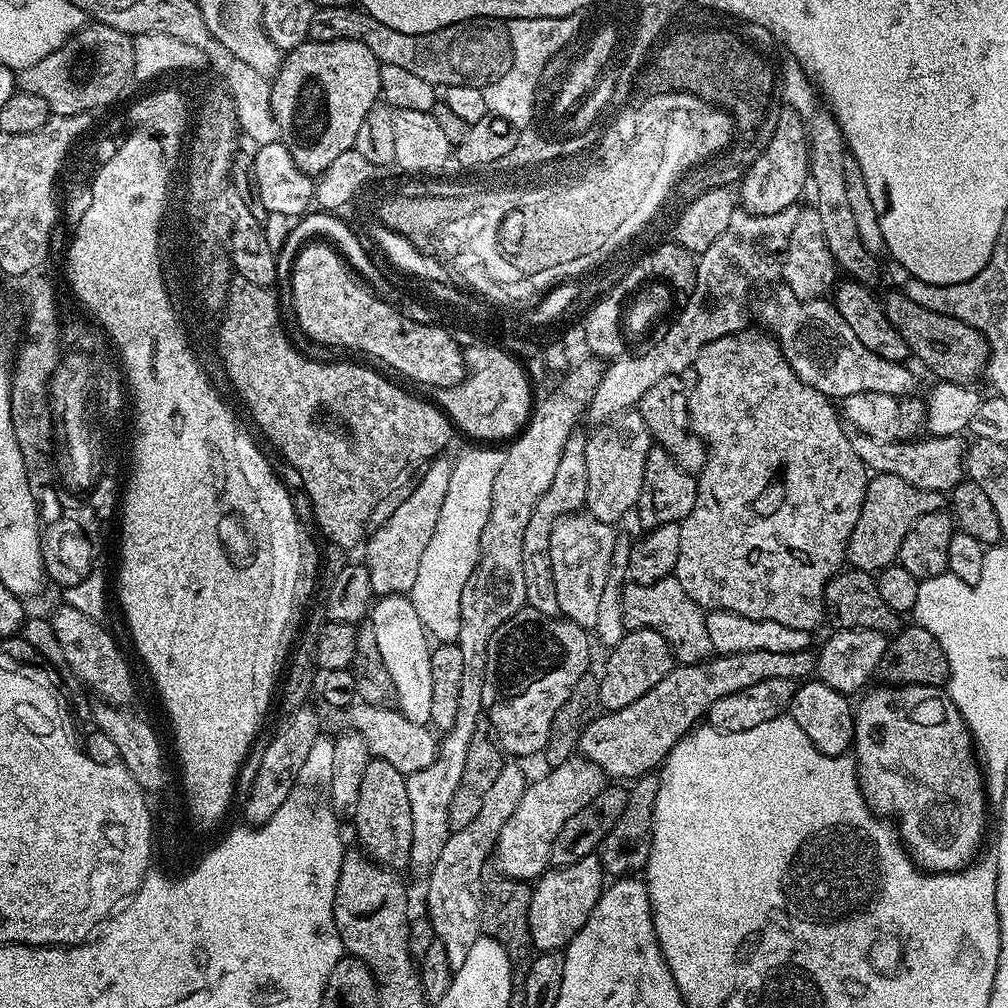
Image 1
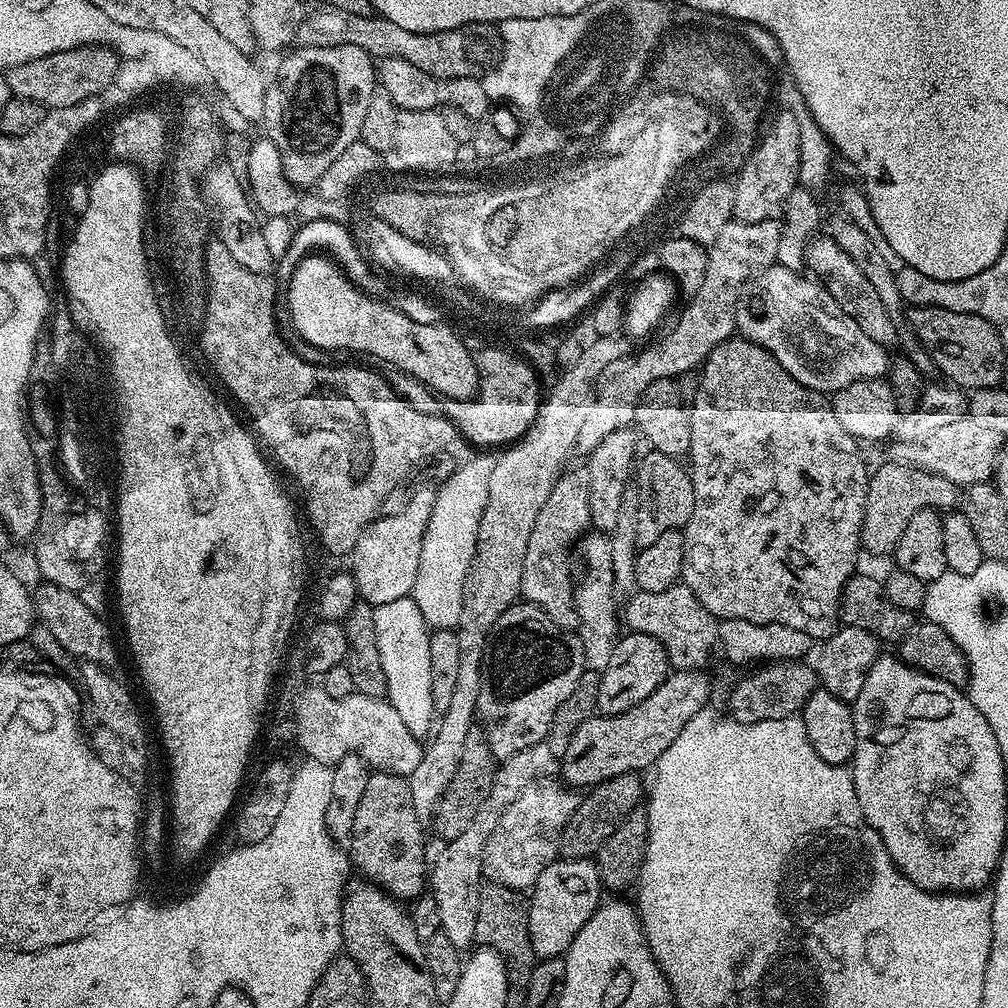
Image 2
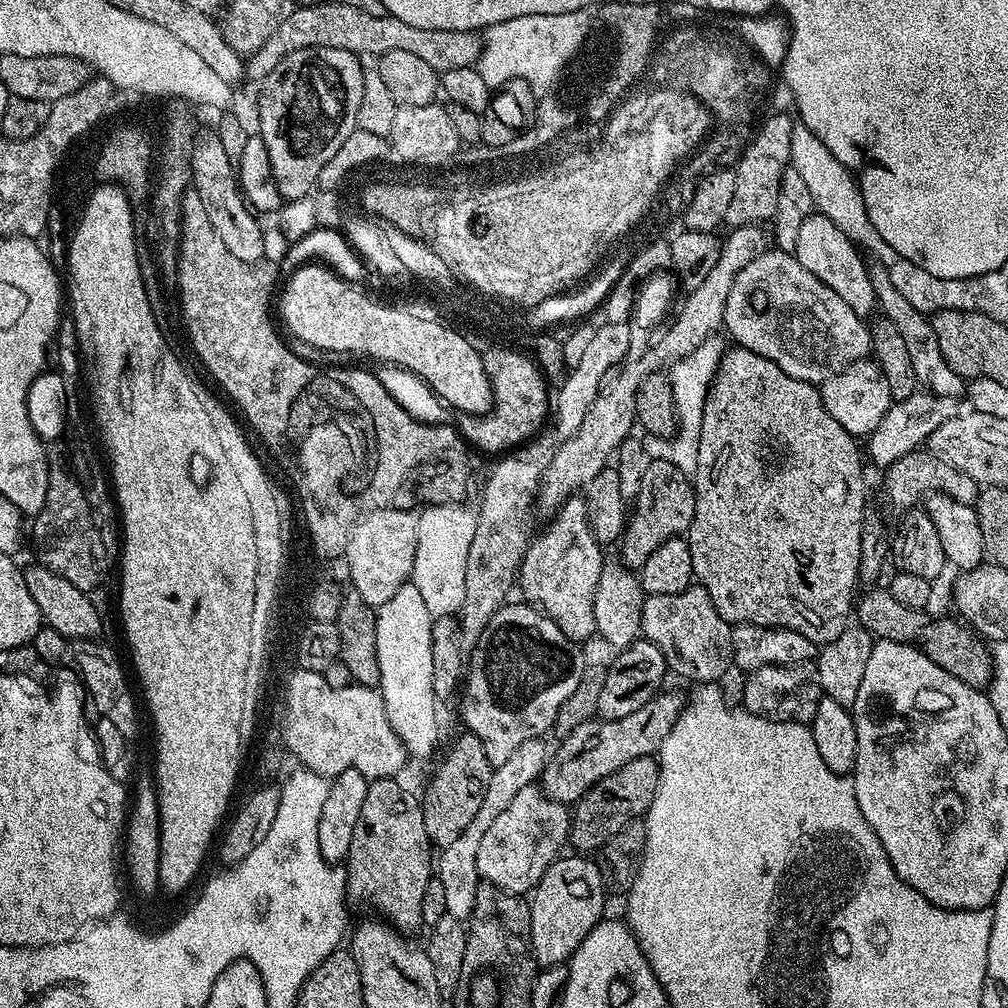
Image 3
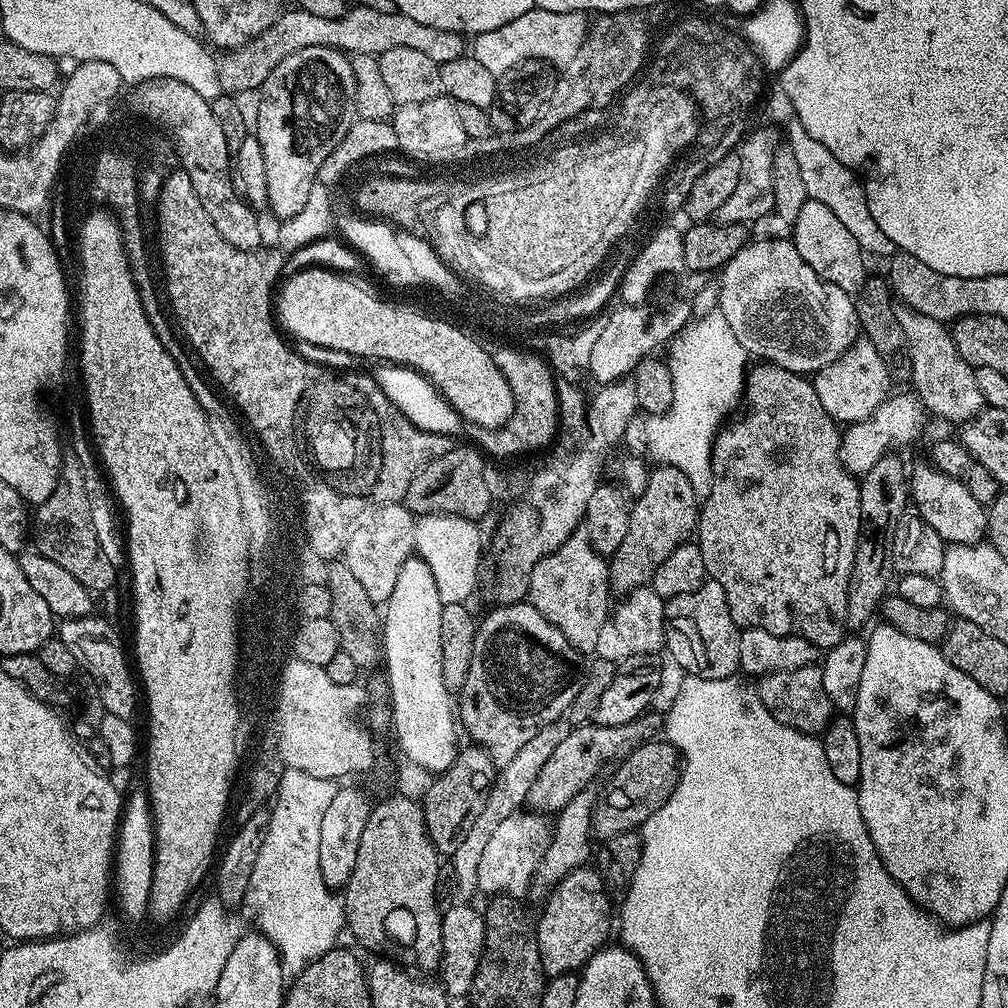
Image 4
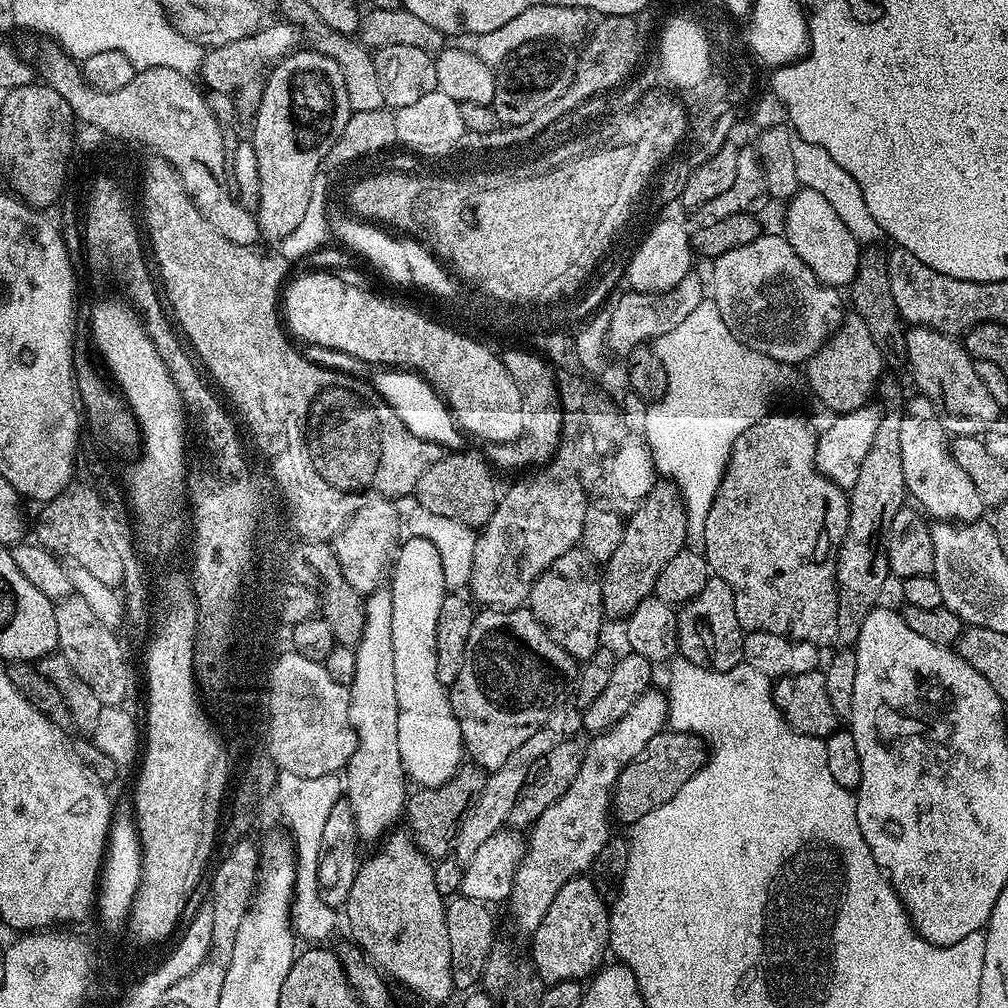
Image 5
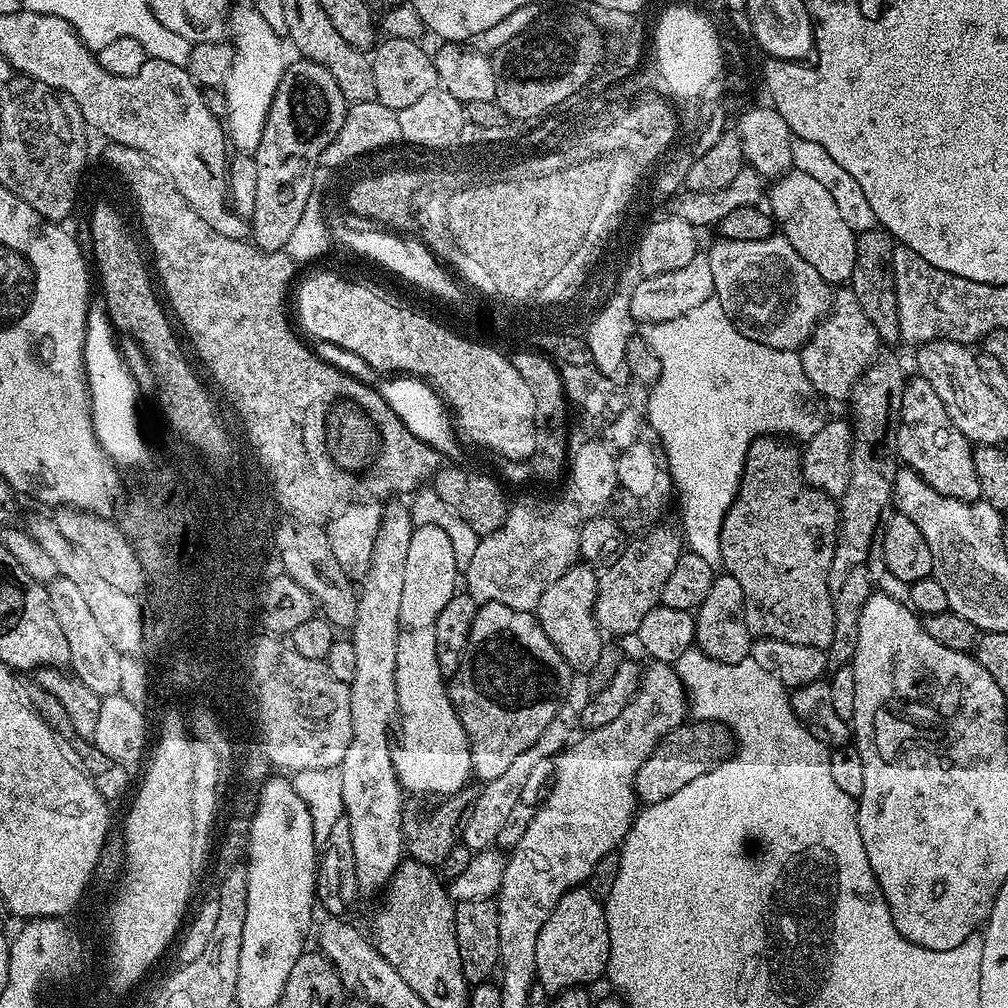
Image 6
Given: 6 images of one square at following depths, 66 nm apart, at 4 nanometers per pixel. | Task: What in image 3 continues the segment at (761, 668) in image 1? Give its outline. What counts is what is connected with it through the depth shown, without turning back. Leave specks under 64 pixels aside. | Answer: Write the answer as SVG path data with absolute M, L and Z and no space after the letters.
M661 691L642 710L634 710L634 714L626 714L626 718L617 720L602 720L593 718L582 722L578 730L559 741L557 747L544 767L544 773L539 778L539 787L544 789L554 802L575 805L602 778L614 774L626 762L634 762L634 758L643 756L655 757L660 751L662 742L670 730L674 730L674 722L680 717L686 700L676 692Z

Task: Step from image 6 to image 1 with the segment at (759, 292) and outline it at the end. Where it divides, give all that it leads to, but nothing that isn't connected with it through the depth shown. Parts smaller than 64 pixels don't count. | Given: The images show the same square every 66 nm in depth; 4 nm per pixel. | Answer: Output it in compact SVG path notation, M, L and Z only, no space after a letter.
M783 286L777 288L777 292L770 293L760 304L760 316L764 319L762 328L778 342L786 362L790 362L794 374L798 374L798 378L802 378L802 382L814 386L814 390L818 390L829 398L843 398L862 392L877 392L903 398L911 396L917 391L916 376L907 368L908 364L887 361L886 358L879 357L872 350L868 350L858 340L853 330L850 330L834 303L824 298L800 300L790 289Z

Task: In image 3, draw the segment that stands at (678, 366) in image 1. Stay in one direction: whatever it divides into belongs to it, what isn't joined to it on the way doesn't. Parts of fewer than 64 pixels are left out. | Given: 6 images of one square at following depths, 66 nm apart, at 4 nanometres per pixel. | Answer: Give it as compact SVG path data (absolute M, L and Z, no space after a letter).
M747 224L741 228L731 229L723 237L718 254L718 262L706 274L706 282L702 286L691 289L680 308L676 321L660 336L660 341L653 348L648 348L637 360L625 359L616 364L606 374L602 374L602 382L598 386L598 394L586 410L586 418L582 418L582 426L571 438L561 446L550 458L550 466L540 479L540 489L536 492L535 507L545 512L545 517L551 518L559 512L560 507L566 503L568 497L577 490L587 489L592 481L609 463L610 457L617 451L625 439L633 435L636 424L636 395L638 386L650 374L664 372L671 369L683 358L689 356L701 342L709 336L719 333L724 322L726 298L730 296L730 286L734 278L754 257L769 251L770 236L761 225Z

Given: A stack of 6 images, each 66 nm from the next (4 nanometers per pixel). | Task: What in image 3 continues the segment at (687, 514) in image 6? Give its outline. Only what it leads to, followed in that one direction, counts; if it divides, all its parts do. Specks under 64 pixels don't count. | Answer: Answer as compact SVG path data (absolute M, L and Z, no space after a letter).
M713 334L692 351L689 356L683 356L679 362L672 365L670 379L674 390L674 406L676 407L675 433L667 438L662 436L648 436L643 441L646 451L654 460L665 460L678 470L692 474L696 471L698 462L698 437L702 426L702 410L708 397L708 391L712 385L712 379L716 377L716 371L720 360L724 357L726 344L720 341L719 335Z

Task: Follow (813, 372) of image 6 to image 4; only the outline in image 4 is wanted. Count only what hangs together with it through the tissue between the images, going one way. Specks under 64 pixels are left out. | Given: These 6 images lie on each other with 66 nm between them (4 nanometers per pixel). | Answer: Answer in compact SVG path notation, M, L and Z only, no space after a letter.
M858 338L830 366L826 366L821 372L815 373L812 385L818 394L818 402L822 402L822 410L830 414L830 418L835 420L837 425L847 426L857 424L863 420L868 420L882 406L882 402L887 400L890 389L894 382L890 374L886 374L886 365L882 363L882 354L874 350L874 342Z

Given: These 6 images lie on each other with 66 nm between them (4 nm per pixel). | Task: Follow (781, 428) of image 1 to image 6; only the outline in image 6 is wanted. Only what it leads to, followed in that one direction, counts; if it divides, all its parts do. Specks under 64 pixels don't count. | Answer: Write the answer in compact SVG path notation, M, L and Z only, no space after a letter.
M760 436L748 447L740 489L722 522L720 564L742 586L744 617L753 637L778 638L782 642L798 642L798 646L827 650L834 638L834 606L830 602L828 575L840 529L840 509L833 497L804 481L800 453L795 443L775 436Z

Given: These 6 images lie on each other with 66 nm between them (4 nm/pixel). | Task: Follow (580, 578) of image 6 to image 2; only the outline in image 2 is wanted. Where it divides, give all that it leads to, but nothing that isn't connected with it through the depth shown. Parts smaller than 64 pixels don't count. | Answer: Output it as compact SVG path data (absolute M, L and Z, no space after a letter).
M561 471L560 479L550 490L550 498L546 498L538 518L534 518L534 530L530 530L530 542L526 546L526 562L522 566L520 591L527 603L541 608L557 626L572 630L577 627L578 621L574 576L572 580L572 560L568 557L568 544L575 545L589 531L592 519L587 471L568 471Z

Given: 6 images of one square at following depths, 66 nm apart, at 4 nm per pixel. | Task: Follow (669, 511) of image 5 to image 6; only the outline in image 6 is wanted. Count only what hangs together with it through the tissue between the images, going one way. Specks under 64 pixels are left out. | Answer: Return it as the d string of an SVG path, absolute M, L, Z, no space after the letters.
M652 528L646 531L633 535L625 543L622 554L618 554L618 558L599 573L596 581L596 624L601 633L609 637L639 633L642 618L646 618L646 614L650 614L650 610L660 604L662 586L666 586L666 578L670 578L674 562L678 562L680 557L682 536L677 529L677 533L672 528Z

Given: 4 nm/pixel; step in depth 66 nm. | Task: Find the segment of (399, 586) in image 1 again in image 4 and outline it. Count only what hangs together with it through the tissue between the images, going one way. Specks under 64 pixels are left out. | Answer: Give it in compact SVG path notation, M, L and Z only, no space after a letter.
M403 503L380 504L379 507L373 509L372 516L374 516L374 519L371 520L370 526L366 528L360 526L353 531L350 538L352 544L350 544L350 551L348 553L350 558L348 558L348 562L350 562L352 572L358 576L358 580L366 586L370 600L374 601L377 606L380 606L387 603L390 594L393 593L394 585L398 574L402 570L402 566L413 555L413 526L415 519L413 513L409 512Z

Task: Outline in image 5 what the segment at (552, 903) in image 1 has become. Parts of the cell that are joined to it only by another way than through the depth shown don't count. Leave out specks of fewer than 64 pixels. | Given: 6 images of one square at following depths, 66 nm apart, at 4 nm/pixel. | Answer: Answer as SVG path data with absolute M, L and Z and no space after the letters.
M591 875L570 878L570 882L558 890L554 902L550 902L550 910L546 910L546 918L542 918L538 930L530 936L530 959L545 985L567 980L587 981L605 963L604 952L606 956L610 948L609 911L609 905L598 894Z

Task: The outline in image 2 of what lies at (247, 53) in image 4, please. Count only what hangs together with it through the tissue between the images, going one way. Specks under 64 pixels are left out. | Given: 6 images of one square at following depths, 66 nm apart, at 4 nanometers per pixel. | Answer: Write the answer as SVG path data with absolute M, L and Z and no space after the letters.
M323 3L317 8L309 7L305 11L296 31L295 43L301 48L358 46L373 58L403 58L404 61L418 66L418 70L426 70L426 74L441 82L450 78L470 78L478 75L493 61L495 45L491 23L467 24L441 32L415 32L397 26L383 16L350 14L346 10L338 10L338 6L326 6Z

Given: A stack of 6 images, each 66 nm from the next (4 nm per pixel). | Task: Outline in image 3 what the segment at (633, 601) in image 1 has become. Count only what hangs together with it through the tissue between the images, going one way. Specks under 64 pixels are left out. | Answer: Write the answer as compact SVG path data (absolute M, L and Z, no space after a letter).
M689 586L678 594L645 595L640 631L662 650L669 669L695 682L716 682L732 663L732 628L718 614L706 589Z

